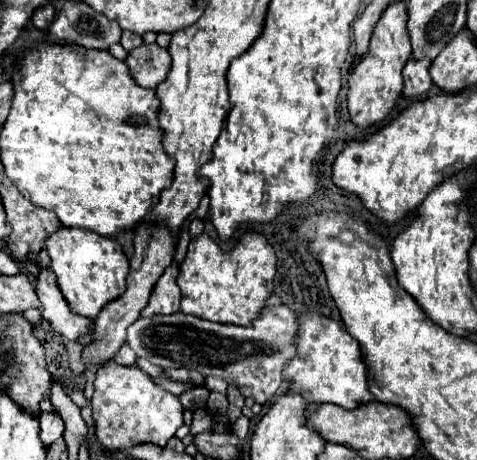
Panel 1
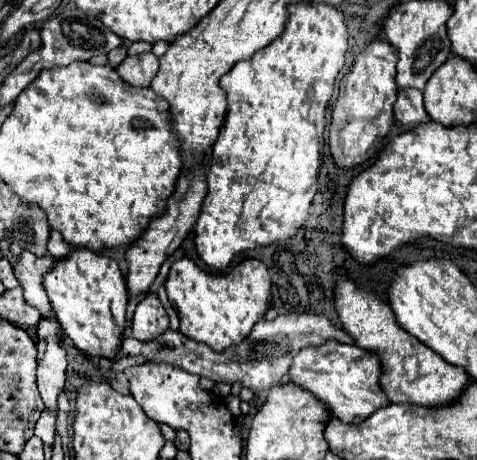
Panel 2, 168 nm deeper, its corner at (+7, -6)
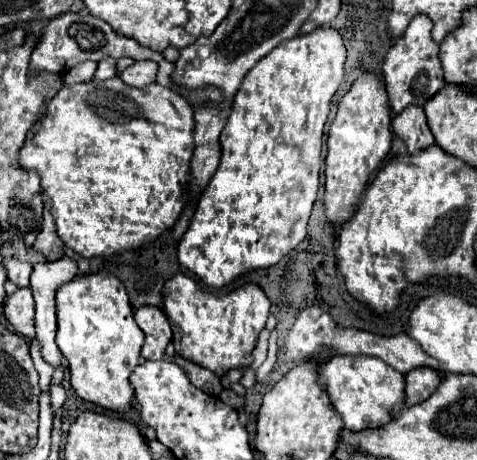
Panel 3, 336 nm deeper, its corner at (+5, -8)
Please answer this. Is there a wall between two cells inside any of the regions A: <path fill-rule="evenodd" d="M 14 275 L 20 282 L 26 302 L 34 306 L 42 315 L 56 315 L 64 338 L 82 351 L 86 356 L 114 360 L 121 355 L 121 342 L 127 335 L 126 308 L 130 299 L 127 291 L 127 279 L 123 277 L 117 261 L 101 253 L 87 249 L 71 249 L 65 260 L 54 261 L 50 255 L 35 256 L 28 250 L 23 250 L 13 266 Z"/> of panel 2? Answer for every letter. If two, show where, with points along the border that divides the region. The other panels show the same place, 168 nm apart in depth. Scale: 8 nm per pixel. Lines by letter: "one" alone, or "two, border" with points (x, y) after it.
A: two, border (55, 261), (42, 279), (43, 289), (52, 311)

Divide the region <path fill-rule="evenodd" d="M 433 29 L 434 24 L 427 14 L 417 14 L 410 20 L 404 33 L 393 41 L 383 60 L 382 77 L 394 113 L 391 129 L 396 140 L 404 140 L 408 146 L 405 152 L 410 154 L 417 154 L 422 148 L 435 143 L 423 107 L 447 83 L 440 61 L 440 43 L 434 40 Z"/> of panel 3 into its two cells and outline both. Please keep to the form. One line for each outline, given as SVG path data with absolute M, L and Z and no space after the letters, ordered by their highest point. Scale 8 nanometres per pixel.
M417 14L410 20L404 33L395 39L386 51L382 77L394 114L402 112L409 104L424 107L447 83L440 61L440 43L434 40L433 29L434 24L427 14Z
M409 104L402 112L393 115L391 122L394 138L404 140L408 146L406 153L417 154L422 148L427 148L435 143L423 107L416 104Z

